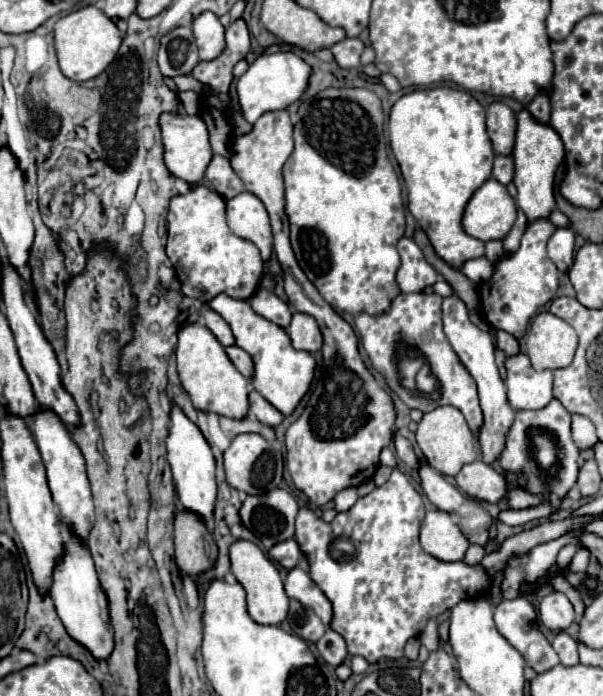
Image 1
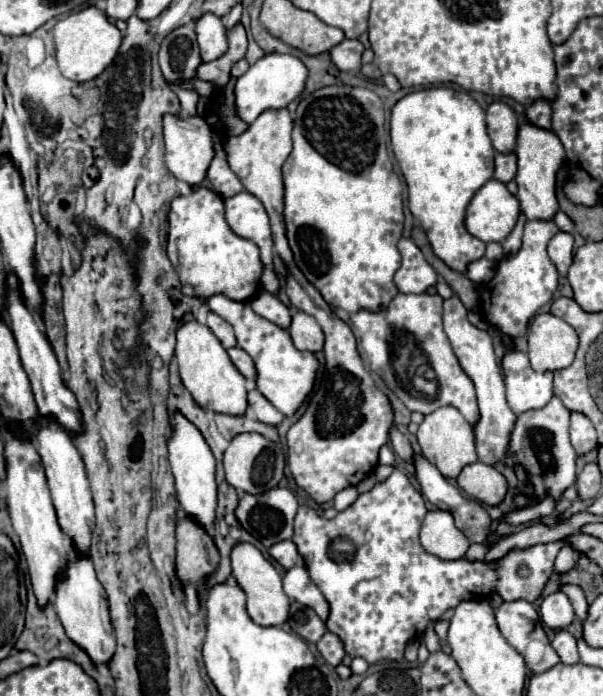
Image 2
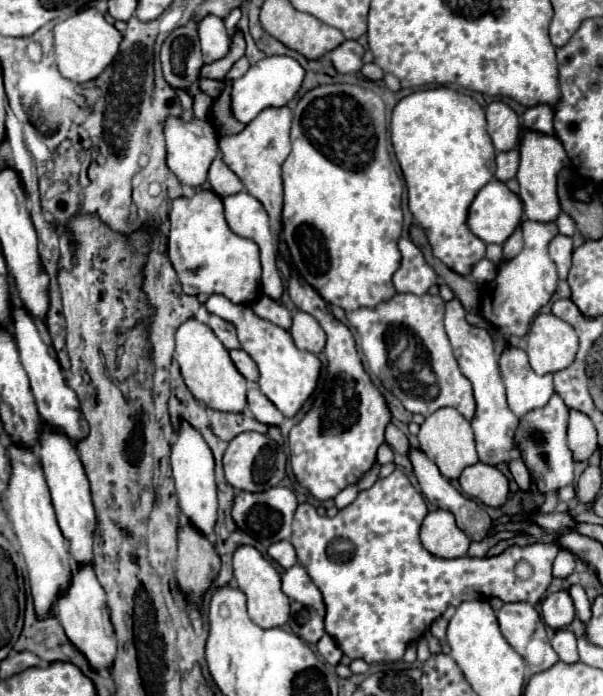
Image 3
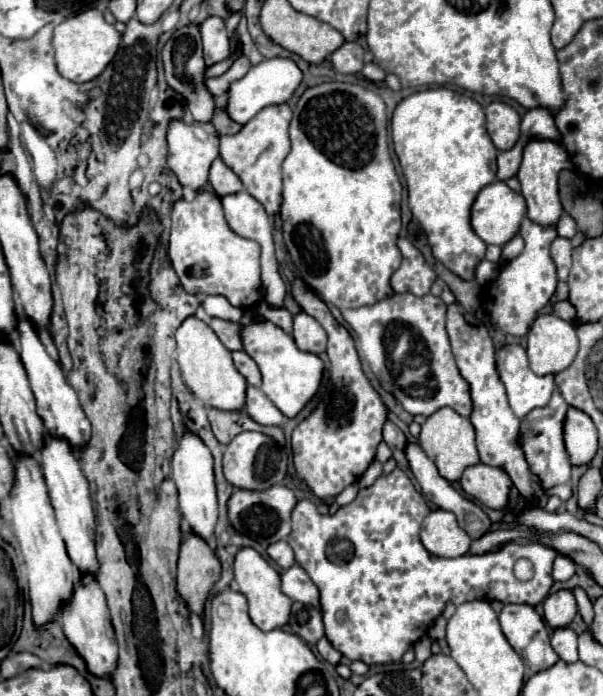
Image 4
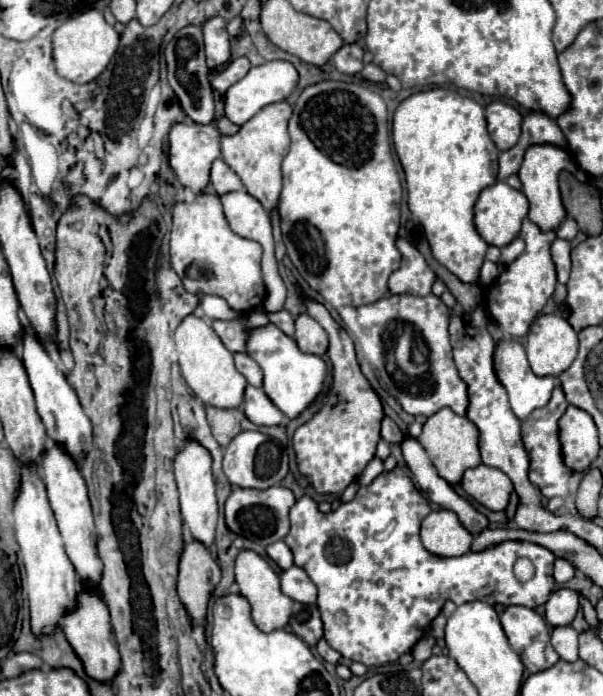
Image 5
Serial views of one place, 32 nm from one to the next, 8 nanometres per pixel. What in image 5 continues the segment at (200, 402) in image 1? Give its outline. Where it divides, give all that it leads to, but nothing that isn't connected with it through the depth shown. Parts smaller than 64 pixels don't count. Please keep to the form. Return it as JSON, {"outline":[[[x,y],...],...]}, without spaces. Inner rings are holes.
{"outline":[[[194,314],[186,316],[176,330],[176,350],[182,378],[196,398],[200,398],[204,404],[212,404],[214,408],[240,408],[244,402],[246,380],[236,370],[232,352],[224,348],[222,340],[216,336],[208,322]]]}

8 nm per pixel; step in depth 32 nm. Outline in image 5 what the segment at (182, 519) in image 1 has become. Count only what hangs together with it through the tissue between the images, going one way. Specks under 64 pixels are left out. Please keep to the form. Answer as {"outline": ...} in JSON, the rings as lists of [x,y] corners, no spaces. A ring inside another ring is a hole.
{"outline":[[[200,540],[184,544],[178,566],[178,596],[190,618],[198,620],[200,624],[206,620],[208,598],[218,582],[220,566],[212,552],[200,544]]]}

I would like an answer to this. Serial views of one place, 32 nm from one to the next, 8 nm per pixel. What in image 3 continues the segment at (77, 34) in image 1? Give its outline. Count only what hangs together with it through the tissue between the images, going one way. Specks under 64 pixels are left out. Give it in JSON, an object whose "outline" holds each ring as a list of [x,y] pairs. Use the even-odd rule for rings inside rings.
{"outline":[[[86,8],[62,20],[60,24],[54,26],[54,56],[60,74],[78,84],[94,80],[118,54],[120,40],[122,34],[114,28],[114,24],[106,22],[104,14],[96,8]]]}

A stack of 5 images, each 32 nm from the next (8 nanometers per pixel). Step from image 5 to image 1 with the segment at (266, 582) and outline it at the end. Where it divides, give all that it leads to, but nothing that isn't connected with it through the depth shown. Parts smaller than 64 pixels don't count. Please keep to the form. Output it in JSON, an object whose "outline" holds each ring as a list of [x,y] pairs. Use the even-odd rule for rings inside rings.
{"outline":[[[236,540],[230,546],[230,562],[232,562],[232,572],[234,572],[236,580],[246,590],[248,614],[258,624],[280,624],[288,616],[288,596],[284,592],[284,582],[282,582],[276,566],[250,540]]]}

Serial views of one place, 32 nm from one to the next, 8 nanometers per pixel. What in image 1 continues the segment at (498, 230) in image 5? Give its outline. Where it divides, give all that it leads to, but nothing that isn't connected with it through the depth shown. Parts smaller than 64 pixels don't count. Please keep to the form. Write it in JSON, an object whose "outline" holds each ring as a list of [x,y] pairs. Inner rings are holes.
{"outline":[[[486,180],[468,200],[462,216],[464,232],[482,242],[502,240],[516,220],[516,204],[498,180]]]}

